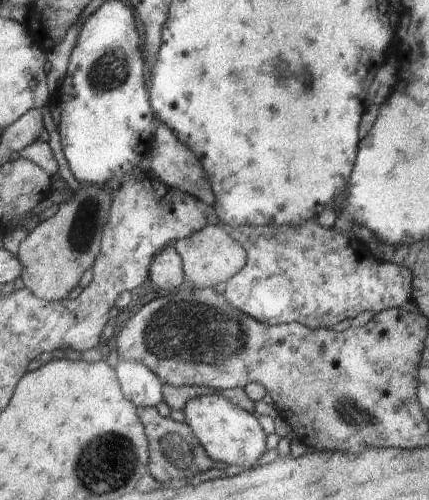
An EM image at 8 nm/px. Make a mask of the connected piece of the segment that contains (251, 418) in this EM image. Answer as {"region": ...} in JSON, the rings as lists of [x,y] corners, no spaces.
{"region":[[[219,393],[199,395],[187,401],[183,413],[186,424],[194,430],[206,452],[211,458],[215,458],[215,461],[223,461],[224,464],[235,467],[249,467],[257,463],[259,457],[265,453],[267,437],[258,418]]]}

